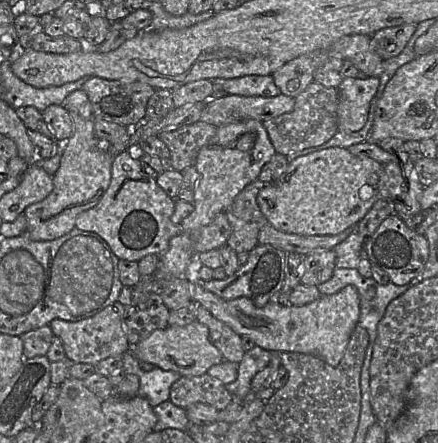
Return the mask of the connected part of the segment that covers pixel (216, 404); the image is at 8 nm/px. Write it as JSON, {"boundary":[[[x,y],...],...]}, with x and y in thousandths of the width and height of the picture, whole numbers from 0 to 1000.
{"boundary":[[[475,842],[459,849],[411,849],[388,876],[386,903],[404,919],[425,923],[443,910],[463,910],[505,928],[525,912],[557,912],[559,898],[525,887],[516,871]]]}

